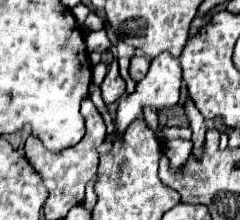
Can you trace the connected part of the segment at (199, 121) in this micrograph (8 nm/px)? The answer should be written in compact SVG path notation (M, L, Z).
M188 99L186 101L186 113L188 113L188 119L190 119L190 129L192 129L192 143L194 143L194 149L192 149L192 155L194 157L202 157L202 145L204 145L204 137L206 137L206 125L204 125L204 117L200 115L200 111L196 109L196 105Z

